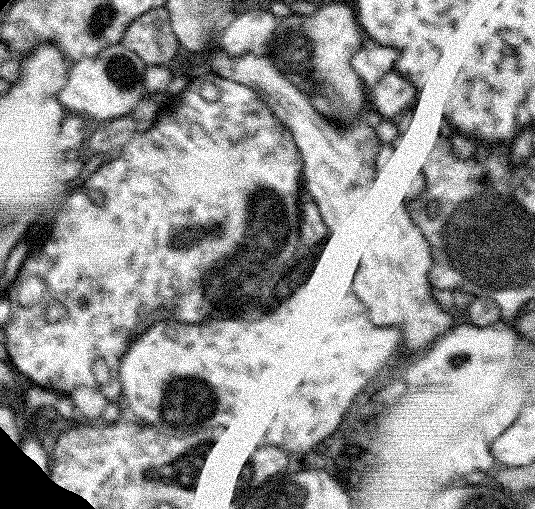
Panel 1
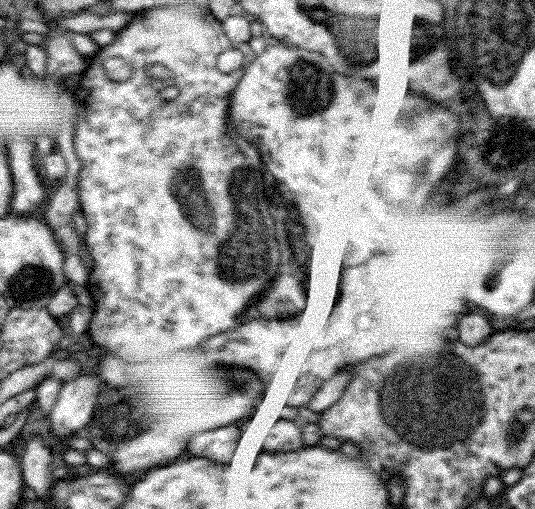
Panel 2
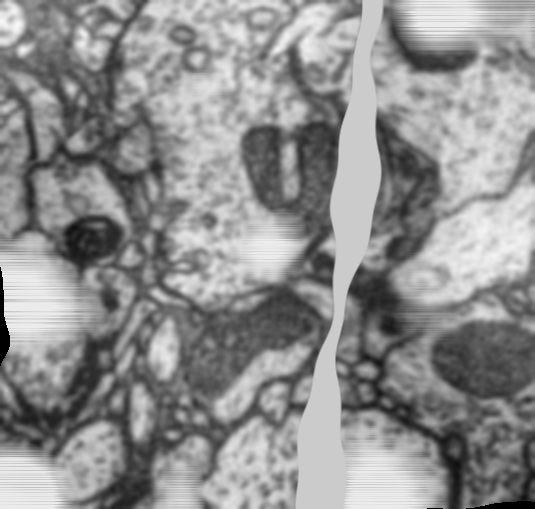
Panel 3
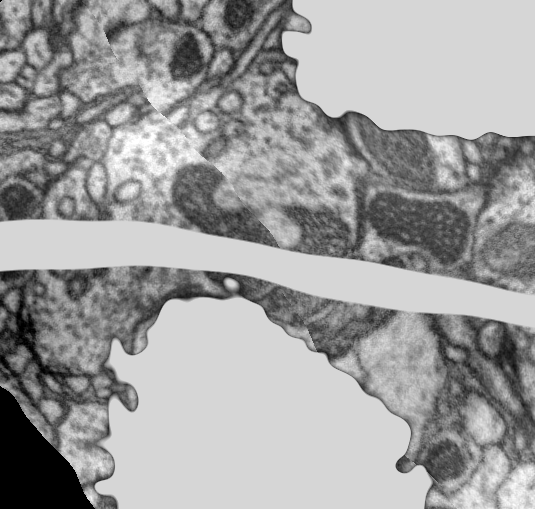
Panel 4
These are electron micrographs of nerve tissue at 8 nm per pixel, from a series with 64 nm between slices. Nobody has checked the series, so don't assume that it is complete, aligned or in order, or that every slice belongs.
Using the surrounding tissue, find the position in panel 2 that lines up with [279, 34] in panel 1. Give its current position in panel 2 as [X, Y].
[95, 426]

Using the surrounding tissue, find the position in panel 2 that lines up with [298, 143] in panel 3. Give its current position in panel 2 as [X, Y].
[229, 178]

